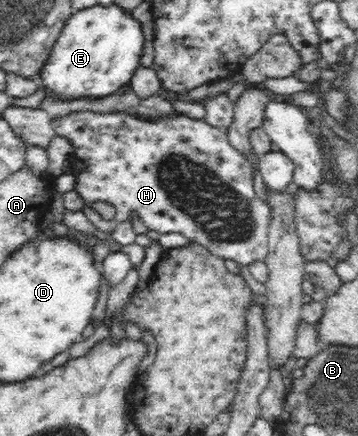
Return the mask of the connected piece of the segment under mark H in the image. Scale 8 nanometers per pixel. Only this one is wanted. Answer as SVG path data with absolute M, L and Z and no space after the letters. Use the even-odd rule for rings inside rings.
M115 110L111 114L81 111L53 116L51 127L55 134L69 140L73 154L83 165L73 190L79 196L79 208L97 229L112 234L121 222L129 221L133 212L149 231L161 234L177 232L224 261L232 260L240 265L265 261L269 254L269 205L257 197L253 189L253 167L229 142L226 130L211 126L204 118L192 119L182 114L143 119ZM99 200L115 206L117 213L111 220L103 220L90 207Z

